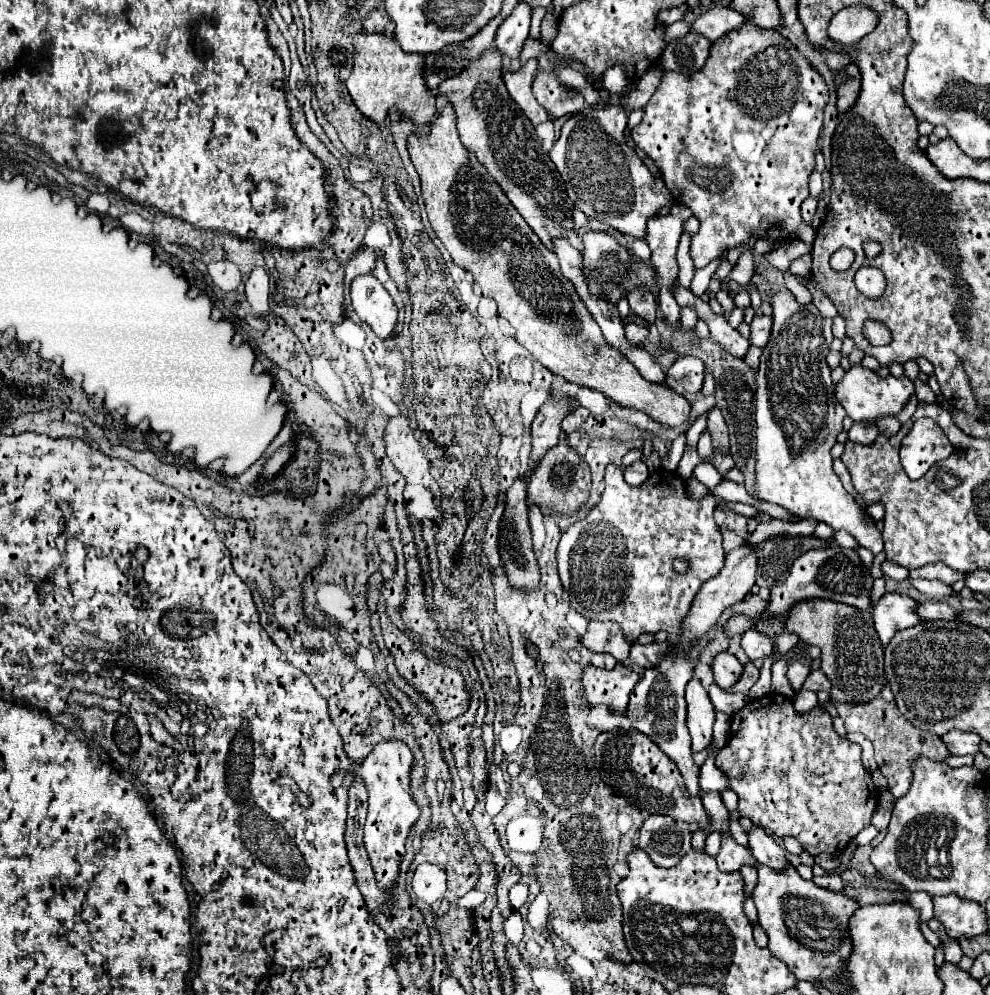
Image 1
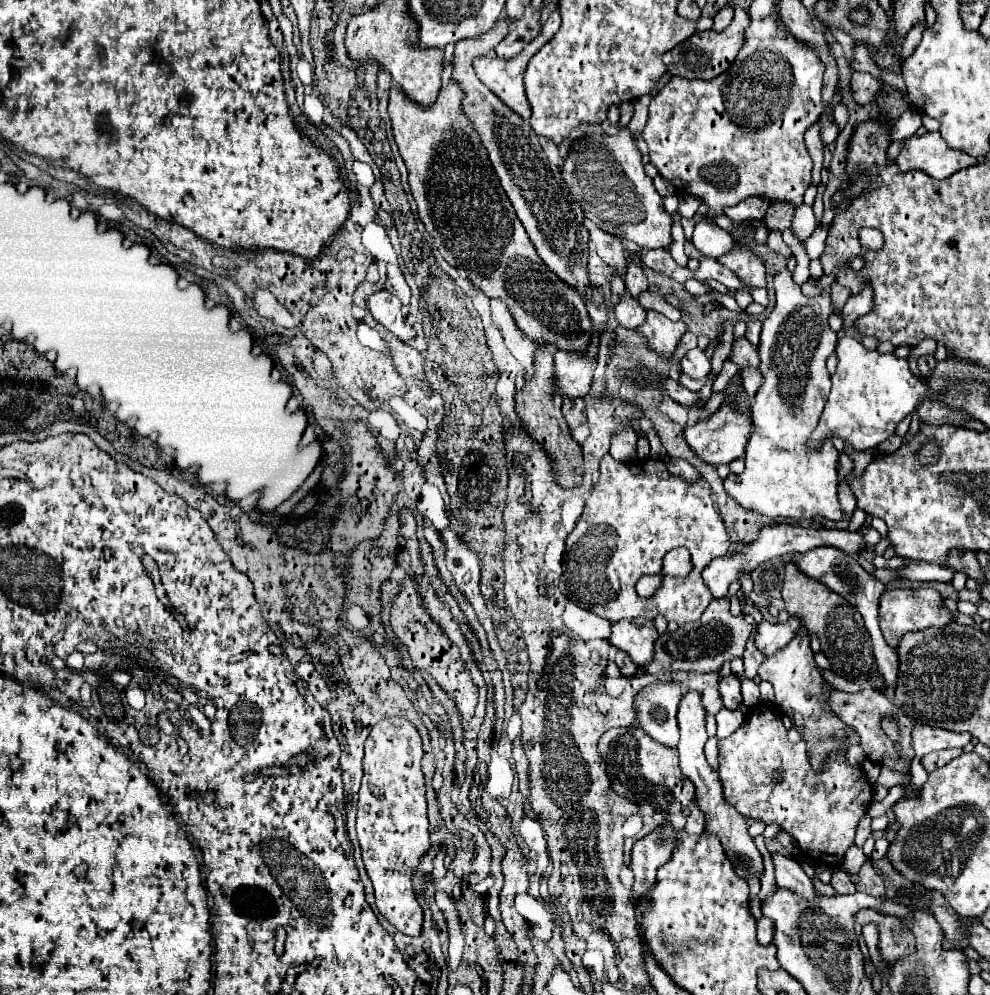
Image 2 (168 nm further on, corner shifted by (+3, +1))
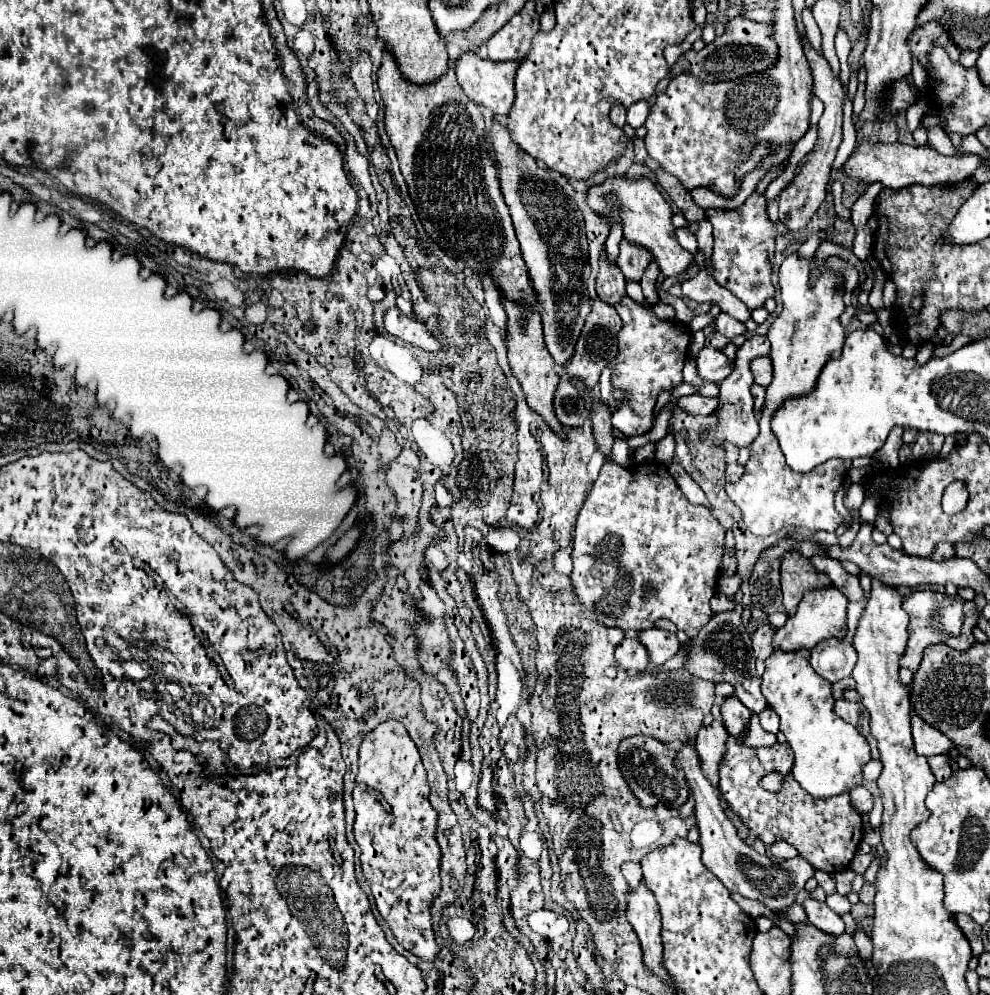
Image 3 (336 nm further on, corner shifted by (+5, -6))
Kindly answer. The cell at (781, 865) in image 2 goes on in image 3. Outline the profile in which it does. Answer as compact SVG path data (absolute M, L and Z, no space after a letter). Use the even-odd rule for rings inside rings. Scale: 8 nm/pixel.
M801 890L801 892L797 894L797 902L805 906L807 918L809 918L809 922L811 922L815 928L823 930L825 934L835 934L835 936L839 936L839 934L845 932L845 924L843 924L843 920L839 918L839 914L835 914L833 910L829 910L827 904L815 902L815 900L811 898L811 892Z

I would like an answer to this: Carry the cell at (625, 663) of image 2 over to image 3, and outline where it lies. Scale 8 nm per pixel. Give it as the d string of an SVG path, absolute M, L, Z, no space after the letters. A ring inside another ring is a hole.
M627 634L625 640L615 648L615 660L629 672L643 672L649 666L647 650L643 650L643 644L635 638L635 634Z

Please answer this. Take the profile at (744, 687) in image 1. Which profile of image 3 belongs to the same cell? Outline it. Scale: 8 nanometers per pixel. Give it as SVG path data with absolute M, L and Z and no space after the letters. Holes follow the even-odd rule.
M763 624L755 630L755 634L753 634L753 652L755 652L757 660L765 660L773 652L773 646L771 646L773 634L775 634L775 628L771 624Z

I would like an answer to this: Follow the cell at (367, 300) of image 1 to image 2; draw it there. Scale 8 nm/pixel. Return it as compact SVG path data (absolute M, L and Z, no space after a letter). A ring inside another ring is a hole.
M381 289L377 293L371 293L367 299L367 309L371 311L373 319L381 323L389 333L399 337L401 341L411 341L413 339L413 329L405 323L405 317L401 313L401 301L391 295L387 289Z

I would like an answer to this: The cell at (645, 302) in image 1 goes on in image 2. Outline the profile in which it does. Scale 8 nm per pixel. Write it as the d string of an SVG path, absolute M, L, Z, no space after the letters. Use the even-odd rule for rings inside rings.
M631 261L627 275L625 275L625 287L633 297L639 297L643 291L647 291L647 277L643 275L643 269Z

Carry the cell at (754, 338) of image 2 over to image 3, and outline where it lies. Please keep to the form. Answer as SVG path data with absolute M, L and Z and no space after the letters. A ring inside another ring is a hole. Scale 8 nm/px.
M753 336L743 346L739 346L737 358L735 358L735 370L732 371L729 378L725 378L721 382L721 394L719 394L721 406L719 406L719 412L717 412L719 424L717 424L717 428L711 428L703 434L705 444L721 446L721 448L727 448L727 446L743 448L743 446L749 446L757 438L759 422L757 422L755 412L753 412L753 396L751 396L753 374L749 370L749 362L757 356L769 356L769 352L771 352L771 344L767 342L765 336Z

